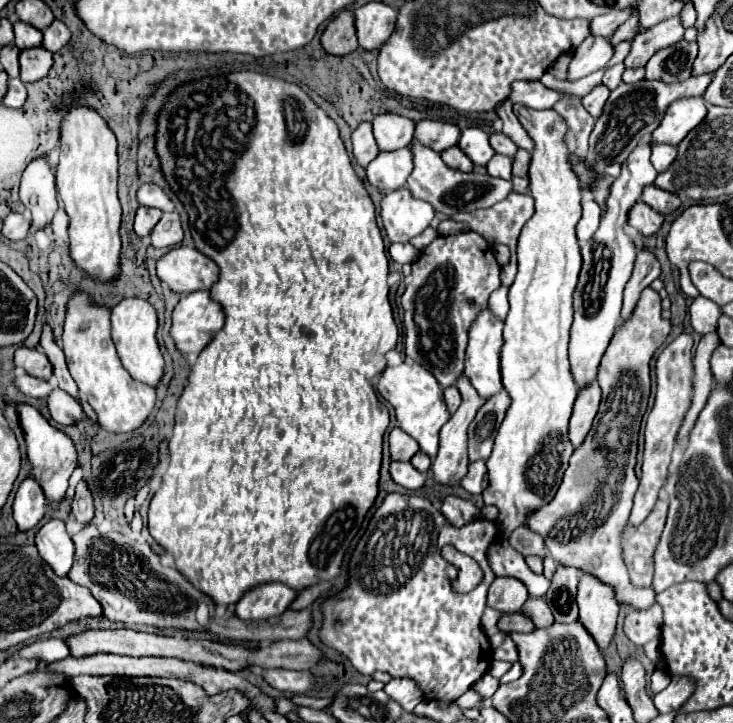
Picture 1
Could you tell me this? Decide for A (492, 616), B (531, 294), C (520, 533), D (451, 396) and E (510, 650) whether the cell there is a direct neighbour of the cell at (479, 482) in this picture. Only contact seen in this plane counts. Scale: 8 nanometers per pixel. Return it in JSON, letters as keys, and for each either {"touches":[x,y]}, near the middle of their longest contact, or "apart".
{"A":"apart","B":{"touches":[486,476]},"C":"apart","D":"apart","E":"apart"}

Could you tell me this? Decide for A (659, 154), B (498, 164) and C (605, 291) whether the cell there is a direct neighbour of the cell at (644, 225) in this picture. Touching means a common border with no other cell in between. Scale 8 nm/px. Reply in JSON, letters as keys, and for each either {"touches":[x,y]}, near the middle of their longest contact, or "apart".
{"A":"apart","B":"apart","C":{"touches":[630,211]}}

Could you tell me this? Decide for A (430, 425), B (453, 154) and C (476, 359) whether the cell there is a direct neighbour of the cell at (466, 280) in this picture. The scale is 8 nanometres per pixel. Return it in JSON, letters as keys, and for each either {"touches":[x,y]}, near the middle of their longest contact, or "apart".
{"A":{"touches":[428,370]},"B":"apart","C":{"touches":[467,336]}}

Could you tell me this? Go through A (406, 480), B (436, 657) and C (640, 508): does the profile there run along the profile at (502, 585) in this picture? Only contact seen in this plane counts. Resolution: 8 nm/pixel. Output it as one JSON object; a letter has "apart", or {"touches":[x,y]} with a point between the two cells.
{"A":"apart","B":{"touches":[487,591]},"C":"apart"}

